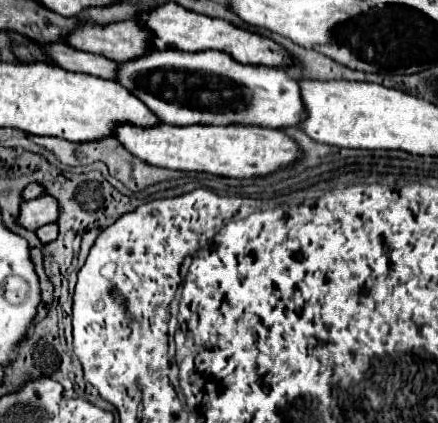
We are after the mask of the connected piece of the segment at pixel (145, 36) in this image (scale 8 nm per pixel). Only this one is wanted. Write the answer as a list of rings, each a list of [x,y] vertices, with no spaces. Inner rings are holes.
[[[122,21],[106,27],[82,23],[70,37],[70,47],[104,55],[116,63],[126,63],[132,57],[146,55],[152,49],[152,33],[140,23]]]

